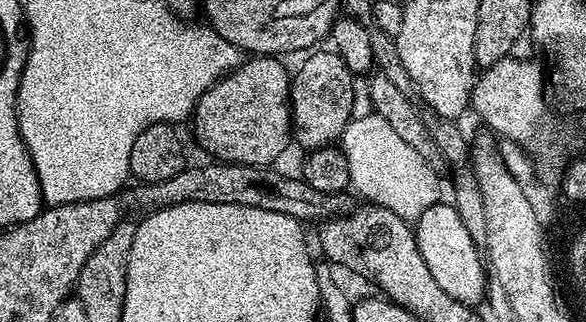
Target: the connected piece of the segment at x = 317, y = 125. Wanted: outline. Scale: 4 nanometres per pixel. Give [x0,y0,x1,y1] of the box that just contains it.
[289,53,355,149]

